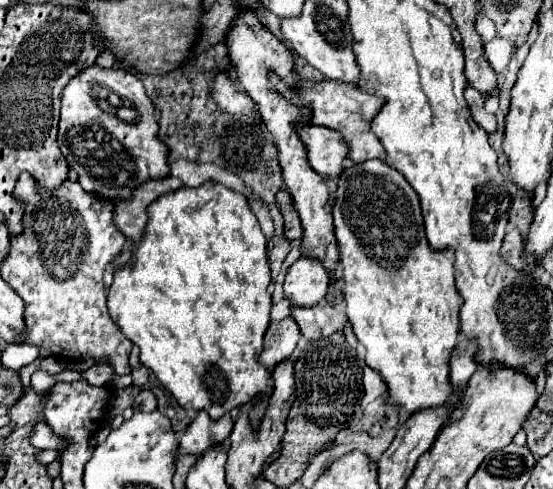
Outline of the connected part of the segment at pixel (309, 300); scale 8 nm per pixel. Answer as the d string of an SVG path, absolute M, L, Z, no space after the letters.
M299 258L287 272L283 296L291 306L311 308L319 304L329 288L329 276L319 260Z

